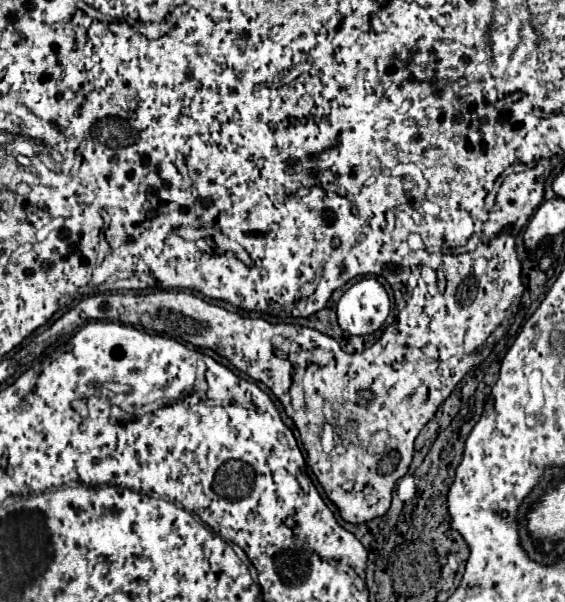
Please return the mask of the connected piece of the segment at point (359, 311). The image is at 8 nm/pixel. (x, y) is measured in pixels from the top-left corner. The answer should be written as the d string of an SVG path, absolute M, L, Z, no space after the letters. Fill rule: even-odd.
M364 278L350 286L336 308L340 328L356 336L376 332L388 318L388 312L388 294L376 278Z

